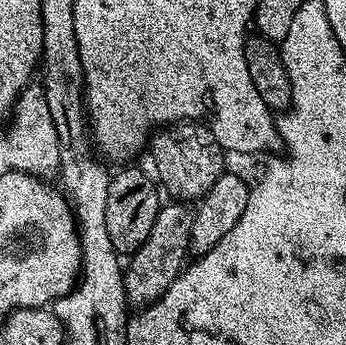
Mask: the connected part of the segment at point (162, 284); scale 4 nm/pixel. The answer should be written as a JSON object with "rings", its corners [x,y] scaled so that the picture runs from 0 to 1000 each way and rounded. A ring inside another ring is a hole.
{"rings":[[[520,583],[477,586],[465,597],[457,629],[445,629],[445,664],[434,664],[434,687],[422,687],[422,699],[367,754],[358,774],[358,849],[373,881],[413,896],[431,878],[457,872],[462,855],[480,849],[480,838],[491,838],[491,826],[532,783],[549,739],[549,652],[555,649],[555,612],[532,600],[540,597]]]}

